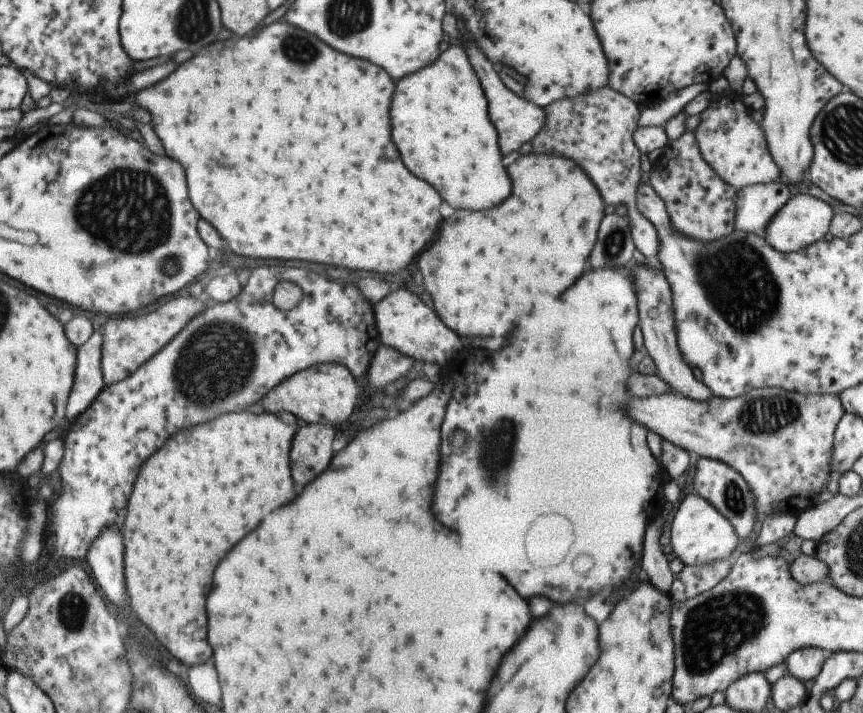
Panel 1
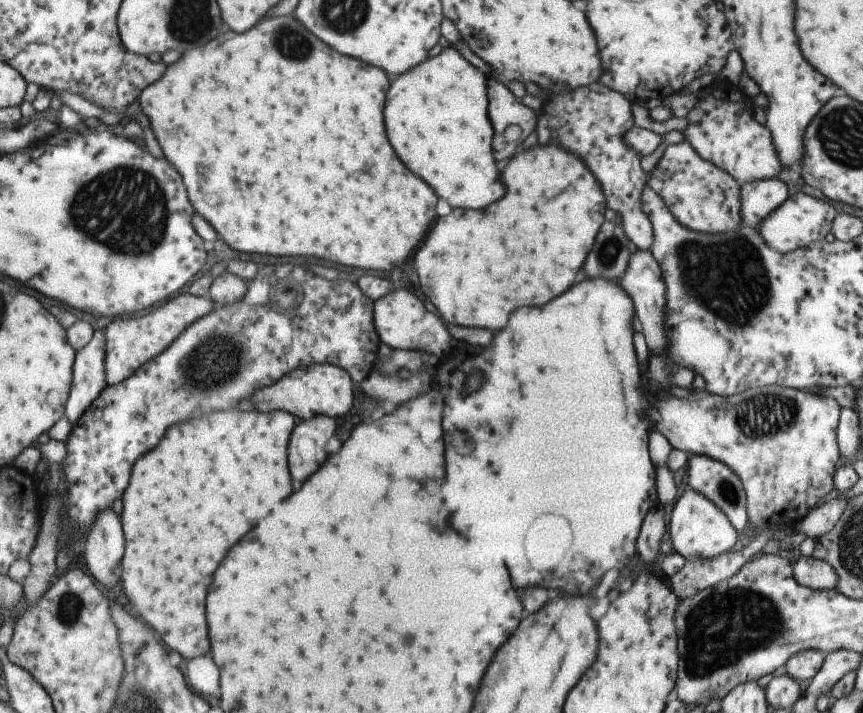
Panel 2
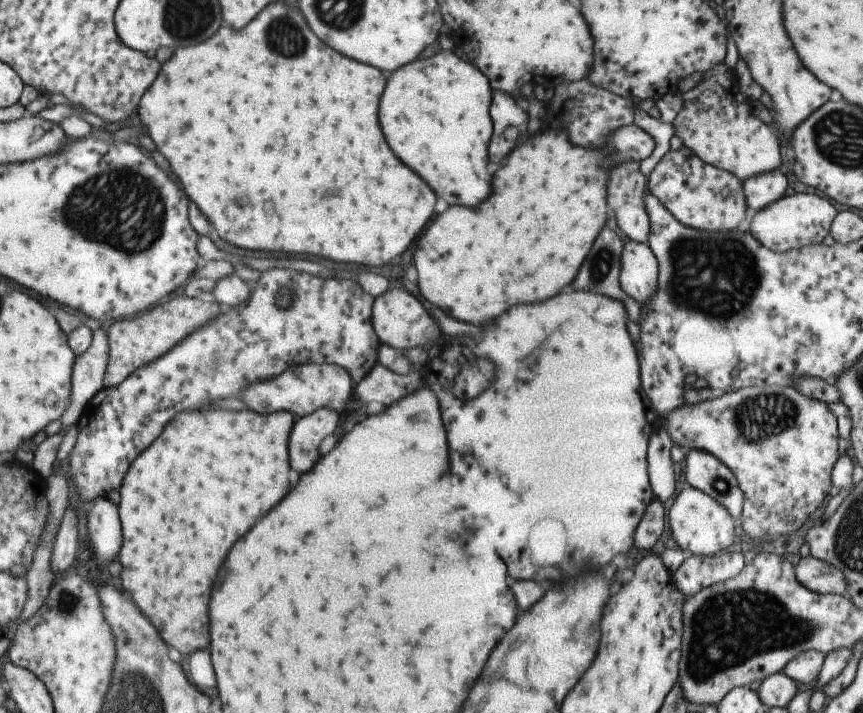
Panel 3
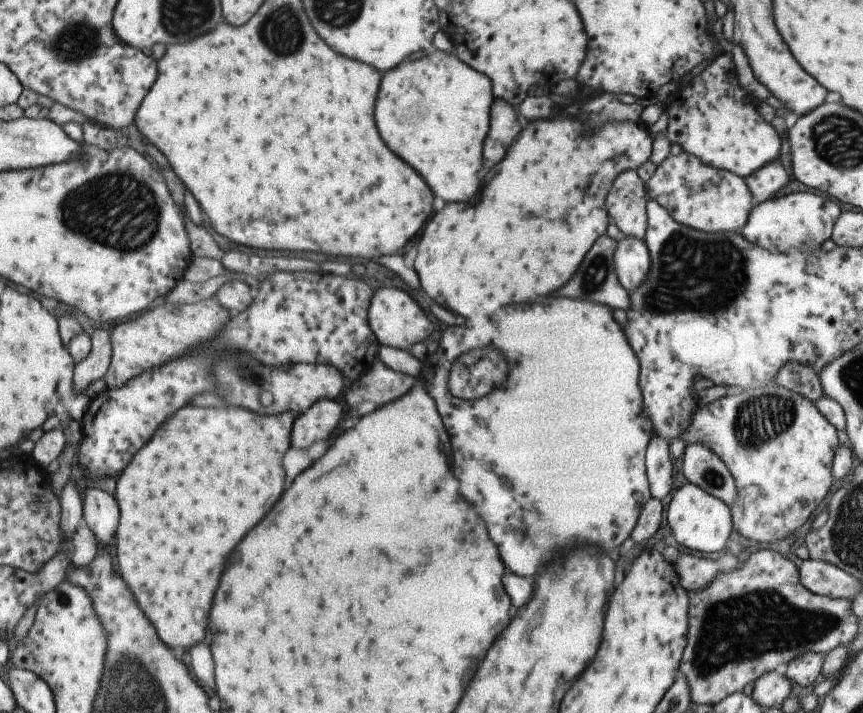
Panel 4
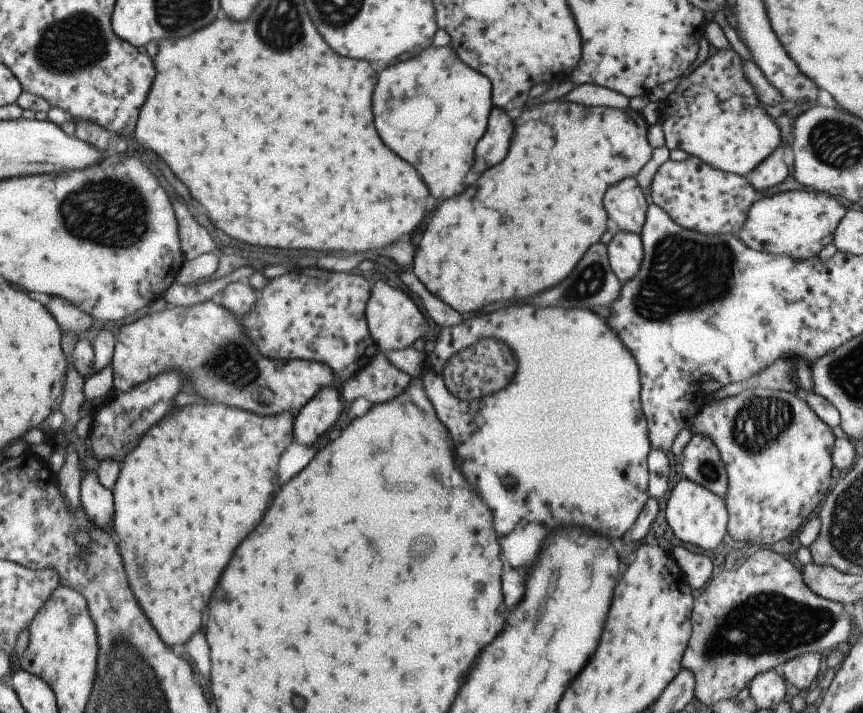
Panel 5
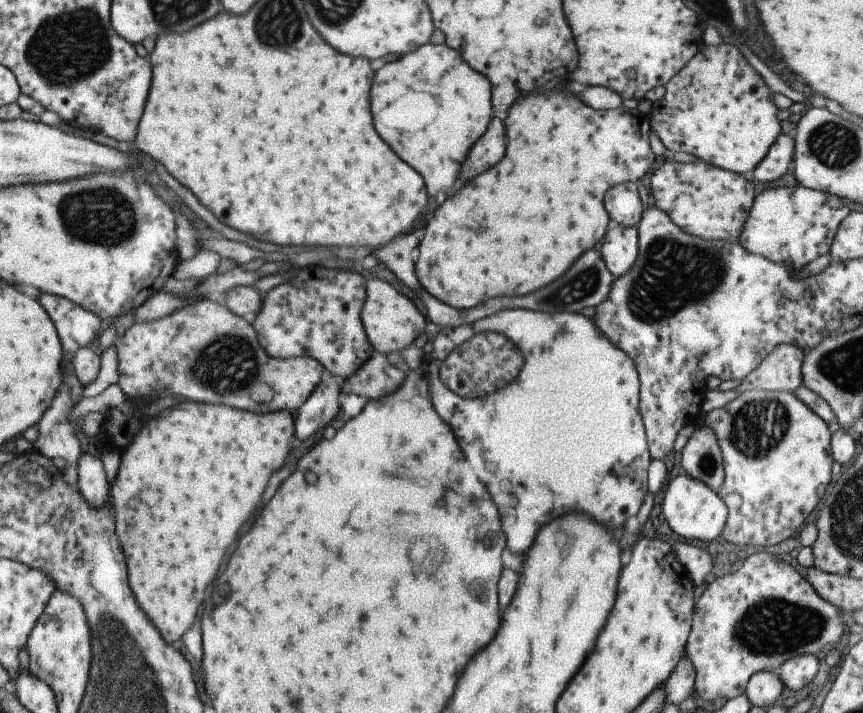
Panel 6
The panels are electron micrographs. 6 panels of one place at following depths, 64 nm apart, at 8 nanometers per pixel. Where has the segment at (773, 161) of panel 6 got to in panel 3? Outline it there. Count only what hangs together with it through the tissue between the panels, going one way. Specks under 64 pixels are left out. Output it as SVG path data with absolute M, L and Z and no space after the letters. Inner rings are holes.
M775 168L771 172L763 172L753 178L747 178L745 182L741 182L741 190L743 190L745 206L757 212L763 206L779 202L785 196L787 178L779 172L779 168Z

